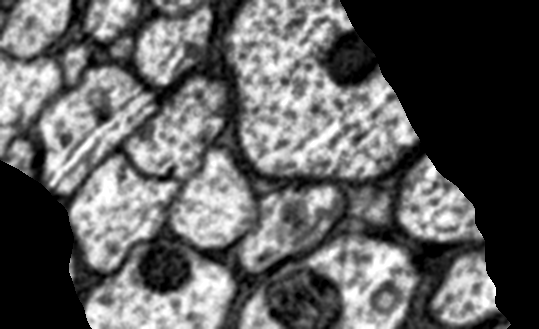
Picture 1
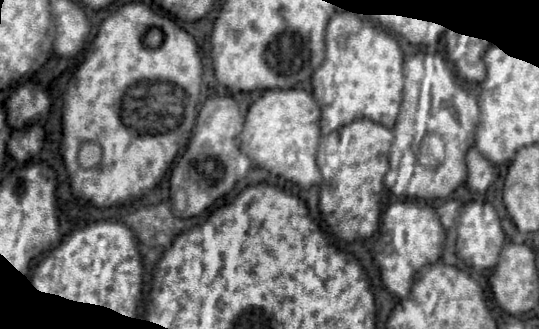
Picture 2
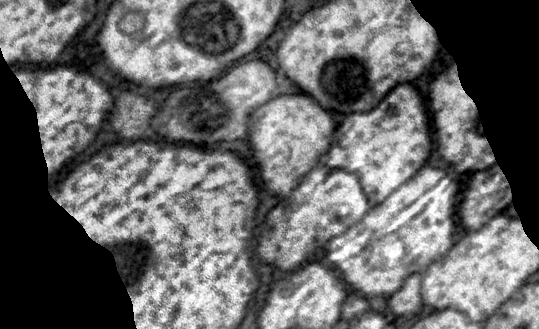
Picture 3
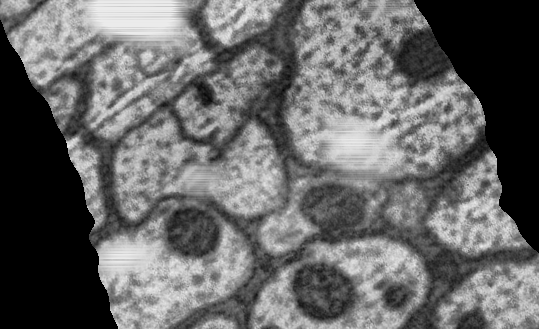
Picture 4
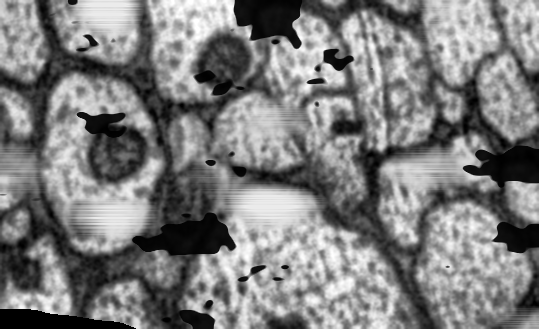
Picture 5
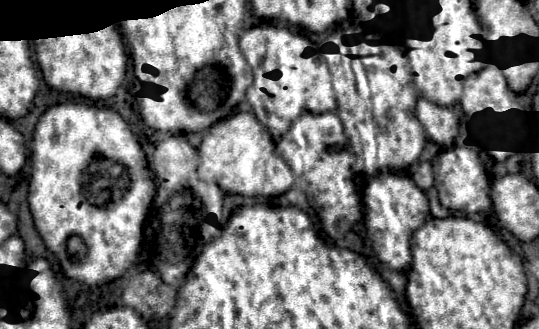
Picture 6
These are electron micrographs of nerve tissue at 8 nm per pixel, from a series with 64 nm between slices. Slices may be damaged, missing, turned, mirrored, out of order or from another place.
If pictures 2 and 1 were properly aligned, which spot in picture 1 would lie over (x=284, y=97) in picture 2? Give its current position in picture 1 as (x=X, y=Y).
(x=192, y=237)

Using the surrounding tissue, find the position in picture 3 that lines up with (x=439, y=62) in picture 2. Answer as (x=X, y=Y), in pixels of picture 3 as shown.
(x=451, y=189)

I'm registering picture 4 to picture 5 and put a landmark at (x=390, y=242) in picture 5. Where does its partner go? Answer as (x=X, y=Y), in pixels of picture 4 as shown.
(x=289, y=7)

